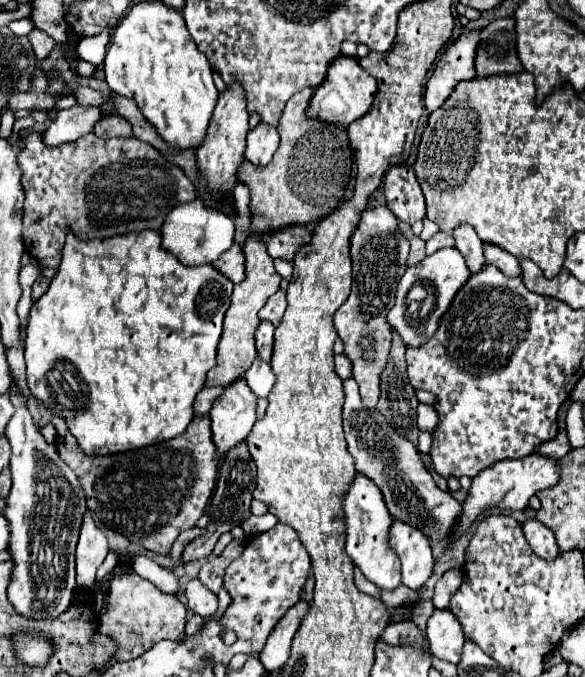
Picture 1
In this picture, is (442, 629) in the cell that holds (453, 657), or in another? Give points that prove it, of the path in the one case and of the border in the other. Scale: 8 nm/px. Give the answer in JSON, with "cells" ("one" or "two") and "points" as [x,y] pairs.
{"cells":"one","points":[[438,648]]}

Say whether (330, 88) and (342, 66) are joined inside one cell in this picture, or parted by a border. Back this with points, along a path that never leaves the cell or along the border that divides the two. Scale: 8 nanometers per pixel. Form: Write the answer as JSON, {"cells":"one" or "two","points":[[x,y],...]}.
{"cells":"one","points":[[337,78]]}

